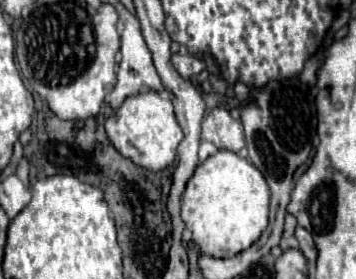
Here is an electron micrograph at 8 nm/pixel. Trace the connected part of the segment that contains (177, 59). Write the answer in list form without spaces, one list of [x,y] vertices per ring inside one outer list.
[[[173,54],[171,64],[179,72],[179,76],[185,78],[185,80],[197,76],[205,68],[205,62],[201,58],[197,58],[197,56],[193,56],[193,54]]]

